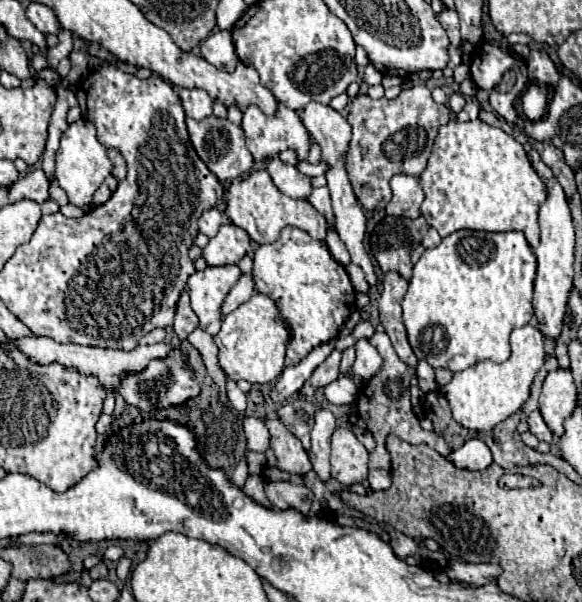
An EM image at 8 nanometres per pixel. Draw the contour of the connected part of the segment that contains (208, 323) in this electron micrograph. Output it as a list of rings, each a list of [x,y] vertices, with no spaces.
[[[222,265],[222,267],[206,267],[204,271],[196,271],[188,279],[190,305],[200,319],[200,329],[216,335],[222,323],[220,305],[226,299],[228,291],[234,287],[240,277],[238,265]]]

